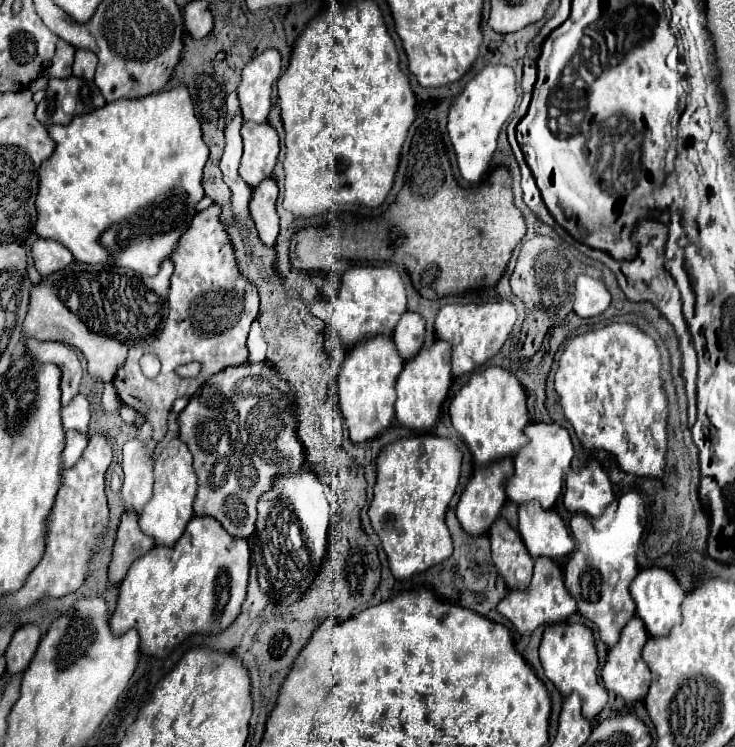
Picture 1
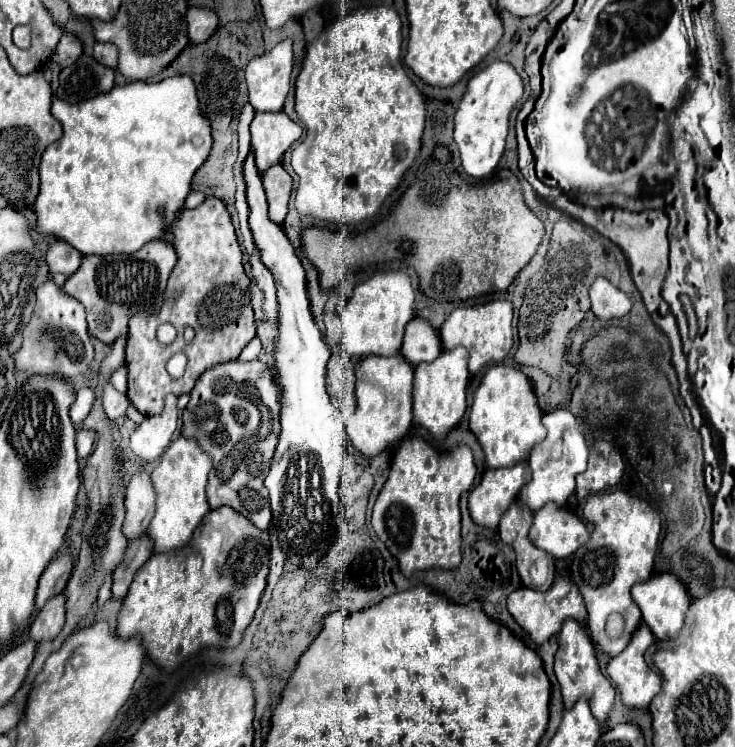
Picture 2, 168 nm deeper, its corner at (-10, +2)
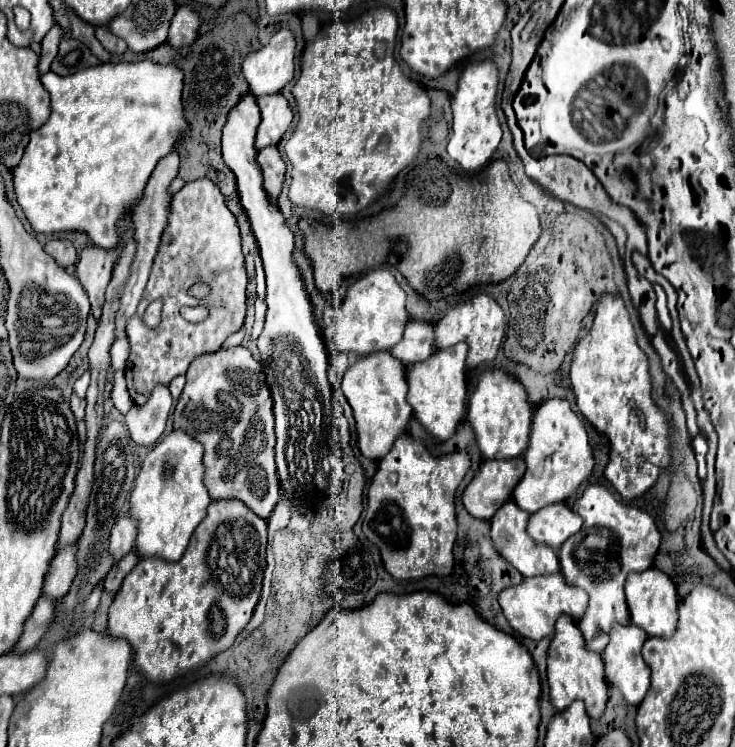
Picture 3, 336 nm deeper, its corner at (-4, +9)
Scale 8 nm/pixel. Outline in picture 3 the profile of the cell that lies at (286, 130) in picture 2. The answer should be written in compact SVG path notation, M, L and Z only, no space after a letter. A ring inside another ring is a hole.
M281 93L257 97L257 103L261 107L261 125L257 129L255 147L263 149L267 145L277 145L283 133L291 127L293 109Z

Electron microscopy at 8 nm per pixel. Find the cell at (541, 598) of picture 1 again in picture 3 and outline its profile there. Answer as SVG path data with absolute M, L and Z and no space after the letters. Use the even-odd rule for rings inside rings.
M545 575L545 577L533 577L523 579L519 585L511 585L499 593L499 605L509 621L509 625L521 633L523 637L529 637L533 641L539 641L543 637L551 637L555 629L555 621L561 613L567 611L569 605L569 617L575 621L585 613L587 609L587 593L581 587L569 587L561 575Z

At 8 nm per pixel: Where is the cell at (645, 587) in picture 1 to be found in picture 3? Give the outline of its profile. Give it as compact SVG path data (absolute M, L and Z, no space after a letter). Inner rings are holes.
M651 567L643 573L631 573L627 577L625 593L627 593L627 605L629 605L633 625L641 627L651 637L653 635L671 637L677 631L679 597L677 597L677 589L675 589L673 581L669 579L669 575L665 575L663 571L659 571L655 567Z

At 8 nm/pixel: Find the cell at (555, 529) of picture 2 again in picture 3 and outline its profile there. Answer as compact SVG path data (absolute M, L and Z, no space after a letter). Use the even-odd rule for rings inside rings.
M553 503L529 517L527 533L533 541L557 549L581 529L581 523L581 517L565 503Z

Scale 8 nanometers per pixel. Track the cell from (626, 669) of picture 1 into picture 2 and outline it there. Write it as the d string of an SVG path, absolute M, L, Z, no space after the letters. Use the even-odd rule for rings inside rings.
M641 624L633 632L629 646L621 654L611 658L609 664L607 664L607 674L613 680L613 684L619 688L623 704L629 706L629 708L647 708L649 702L655 698L655 694L661 690L661 676L655 670L651 670L645 662L645 652L653 642L655 642L653 632L645 624Z

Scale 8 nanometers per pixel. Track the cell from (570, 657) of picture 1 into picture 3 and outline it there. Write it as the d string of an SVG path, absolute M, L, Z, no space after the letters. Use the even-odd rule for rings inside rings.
M561 615L555 625L555 635L547 653L547 677L551 687L551 705L555 711L565 709L573 699L581 699L585 703L587 715L591 719L599 719L607 705L607 681L605 681L605 667L599 653L591 653L585 649L585 641L577 629L577 623Z

